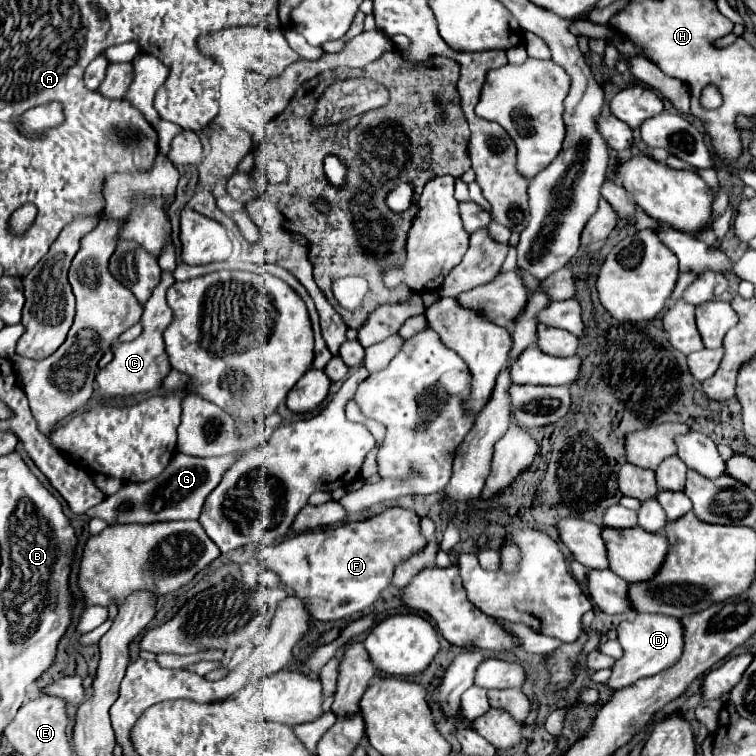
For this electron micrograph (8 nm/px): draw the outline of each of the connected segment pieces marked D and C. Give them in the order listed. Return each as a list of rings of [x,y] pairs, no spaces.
[[[640,613],[622,621],[616,633],[618,633],[618,643],[622,645],[624,655],[616,661],[616,665],[612,667],[612,675],[606,681],[606,685],[614,691],[630,687],[642,677],[660,673],[662,669],[674,665],[682,655],[682,627],[680,627],[680,621],[674,617]]]
[[[162,271],[162,281],[158,283],[158,287],[154,289],[154,295],[148,299],[148,303],[144,305],[144,313],[140,319],[142,325],[142,335],[130,343],[122,343],[116,341],[112,345],[112,353],[114,359],[96,375],[96,381],[100,385],[100,395],[102,397],[116,397],[116,395],[134,395],[134,393],[142,393],[142,391],[152,391],[156,387],[160,387],[162,379],[168,375],[170,371],[170,363],[166,359],[164,353],[164,341],[162,341],[162,333],[164,329],[170,325],[170,321],[174,319],[172,309],[166,303],[166,291],[168,287],[174,283],[172,273]]]

